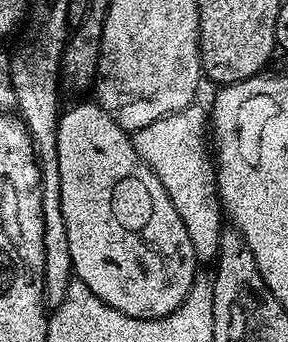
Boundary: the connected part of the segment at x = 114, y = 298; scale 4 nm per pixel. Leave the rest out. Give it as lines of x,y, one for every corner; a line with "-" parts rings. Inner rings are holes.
96,101
77,102
69,111
62,113
57,120
57,155
59,156
59,180
62,181
62,212
66,221
67,239
71,244
71,264
76,281
87,284
103,304
115,308
132,318
167,317
175,312
191,288
192,280
199,274
199,261
191,244
191,236
187,236
187,228
183,228
183,220
179,220
179,212
175,212
175,204
171,204
171,196
163,184
159,184
159,176
135,152
130,131
124,130

